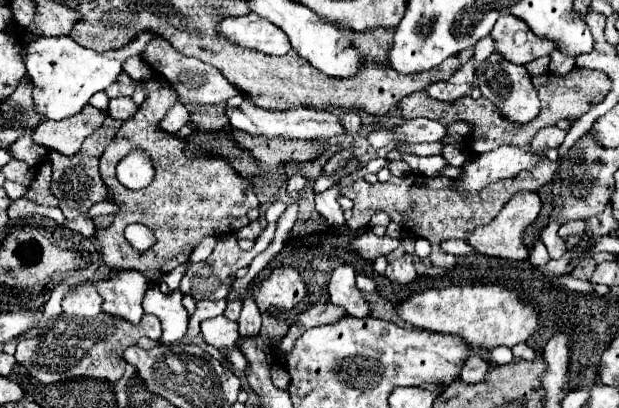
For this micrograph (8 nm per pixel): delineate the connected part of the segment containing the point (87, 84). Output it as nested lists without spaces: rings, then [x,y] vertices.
[[[150,32],[140,34],[122,50],[102,52],[102,54],[78,46],[70,36],[40,38],[36,42],[22,44],[22,58],[24,58],[28,74],[32,76],[32,84],[34,84],[32,100],[40,116],[40,122],[64,120],[68,116],[78,114],[96,92],[106,90],[112,82],[116,82],[118,74],[122,72],[124,58],[128,58],[130,54],[140,56],[146,42],[150,42],[150,38],[154,38]]]

